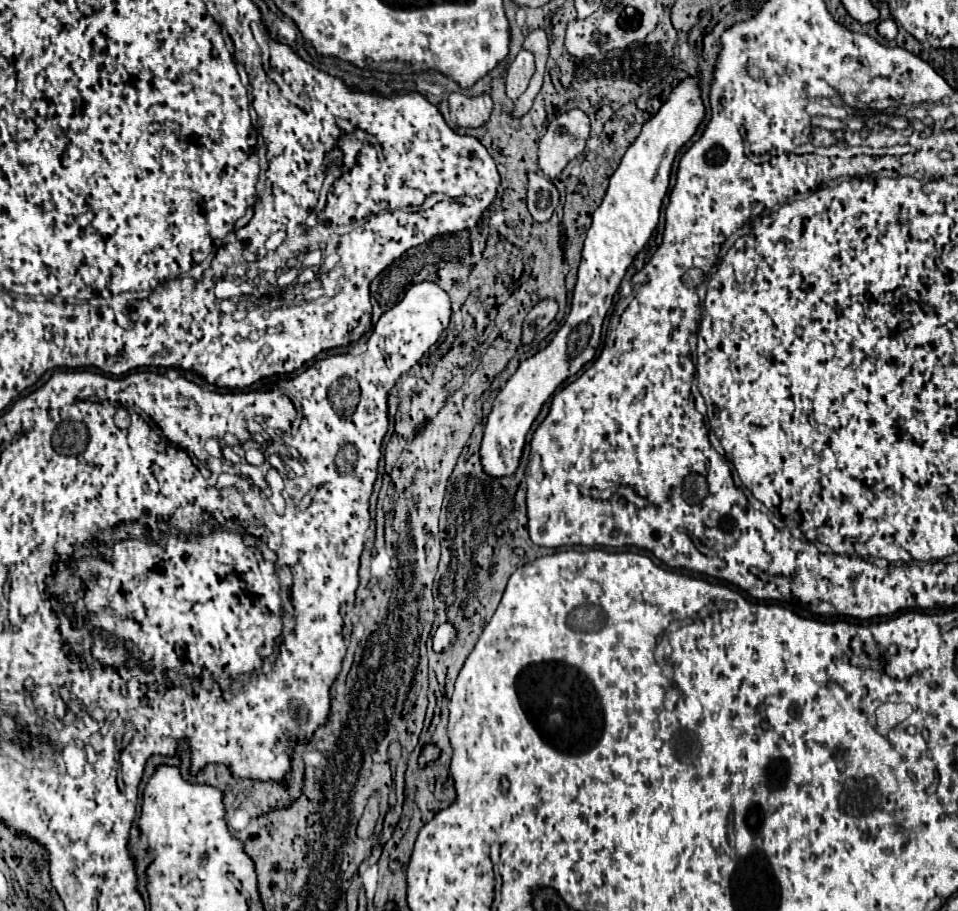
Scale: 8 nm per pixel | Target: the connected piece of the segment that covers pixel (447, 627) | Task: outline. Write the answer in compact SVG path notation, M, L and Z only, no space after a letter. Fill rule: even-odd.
M443 622L433 634L433 650L443 652L453 644L453 640L455 640L455 626L451 622Z

